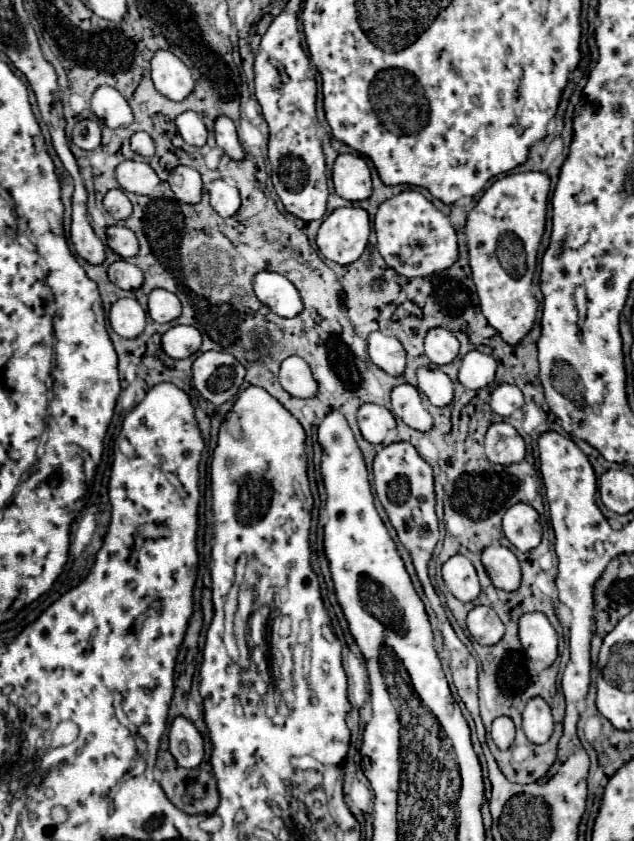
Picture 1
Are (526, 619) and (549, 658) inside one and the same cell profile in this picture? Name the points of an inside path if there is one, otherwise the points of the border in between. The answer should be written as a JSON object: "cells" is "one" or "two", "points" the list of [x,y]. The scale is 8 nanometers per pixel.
{"cells":"one","points":[[536,639]]}

